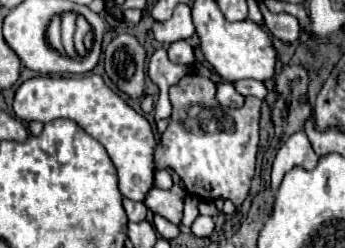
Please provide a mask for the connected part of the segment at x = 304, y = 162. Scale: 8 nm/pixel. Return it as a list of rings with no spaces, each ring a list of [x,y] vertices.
[[[303,130],[295,132],[277,152],[277,158],[273,162],[273,170],[271,170],[271,186],[273,192],[277,190],[277,186],[281,184],[281,178],[295,166],[301,166],[305,170],[313,170],[319,162],[319,156],[313,152],[311,142],[307,138],[307,134]]]

